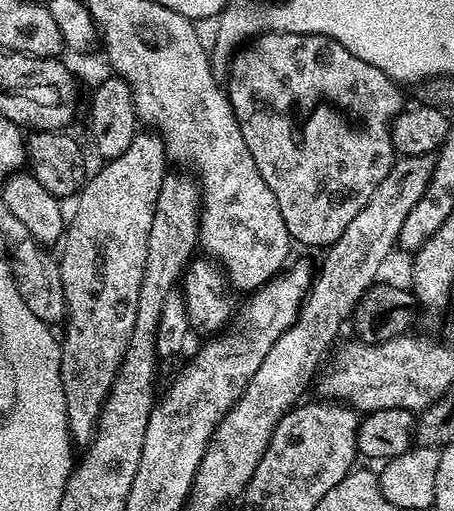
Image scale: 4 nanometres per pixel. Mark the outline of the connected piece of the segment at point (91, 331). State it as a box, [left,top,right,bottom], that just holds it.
[58,131,170,447]

